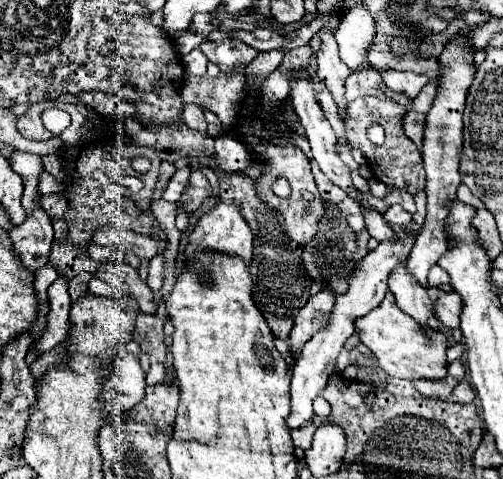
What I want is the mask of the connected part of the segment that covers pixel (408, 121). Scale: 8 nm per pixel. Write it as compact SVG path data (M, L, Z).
M409 110L405 114L405 124L403 126L405 126L407 138L413 140L417 148L421 148L421 144L423 144L423 130L425 130L425 114Z

